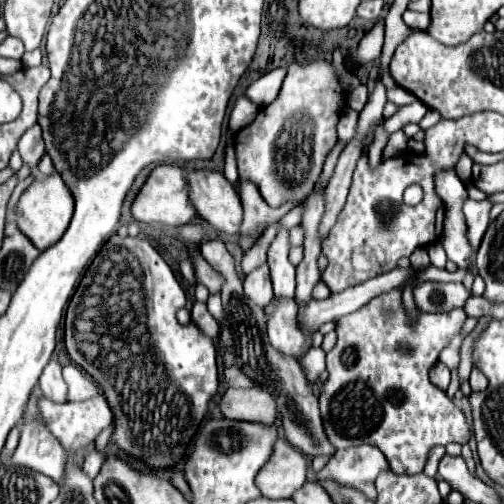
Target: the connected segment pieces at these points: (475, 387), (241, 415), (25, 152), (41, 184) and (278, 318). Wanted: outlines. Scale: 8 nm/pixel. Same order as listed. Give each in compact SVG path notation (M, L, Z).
M473 366L471 376L469 376L469 382L471 382L471 390L473 392L479 392L479 390L485 390L487 388L487 378L485 378L485 374L477 366Z
M227 388L219 402L223 418L243 420L243 422L263 422L263 426L273 424L277 416L275 400L269 392L259 388Z
M33 126L29 128L21 140L19 140L19 154L21 154L21 160L25 166L29 166L31 170L37 168L41 156L45 154L45 144L43 144L43 138L41 138L41 128L39 126Z
M55 172L53 176L41 176L37 178L19 198L17 210L15 210L15 222L23 234L33 242L33 246L43 252L47 246L53 246L61 234L67 230L69 220L73 216L73 196L61 176Z
M277 300L277 310L273 312L269 324L267 324L267 334L271 338L271 346L279 350L281 354L287 354L291 358L299 358L299 350L303 350L303 334L299 332L295 324L297 316L297 306L295 300Z

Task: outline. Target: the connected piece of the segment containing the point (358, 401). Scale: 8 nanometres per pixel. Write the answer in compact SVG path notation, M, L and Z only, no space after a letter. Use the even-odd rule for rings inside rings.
M391 290L391 294L379 294L379 298L371 298L367 306L361 306L359 310L339 318L335 328L337 344L327 354L329 380L323 384L319 394L323 426L331 444L337 450L359 444L377 446L385 454L391 470L397 474L419 474L433 446L447 446L449 442L467 444L471 438L471 428L465 414L451 402L445 392L441 392L441 388L429 382L429 368L437 362L439 350L443 350L443 346L451 342L465 320L467 314L463 312L463 308L455 308L445 314L419 312L417 324L409 326L401 306L399 290ZM401 346L407 346L411 350L411 356L401 356ZM369 390L373 392L375 400L369 400Z

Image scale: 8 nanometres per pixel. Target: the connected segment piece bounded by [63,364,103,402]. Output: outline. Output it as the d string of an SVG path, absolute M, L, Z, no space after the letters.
M73 364L63 368L63 378L65 378L67 386L69 386L69 400L71 402L75 402L75 400L87 400L87 398L93 398L95 394L103 394L99 390L99 386L95 384L95 380L89 374L83 374Z

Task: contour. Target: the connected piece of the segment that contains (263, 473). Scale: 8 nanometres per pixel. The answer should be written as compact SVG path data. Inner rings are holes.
M279 438L267 466L259 470L255 484L265 498L291 498L291 494L307 480L307 466L309 460L285 438Z

